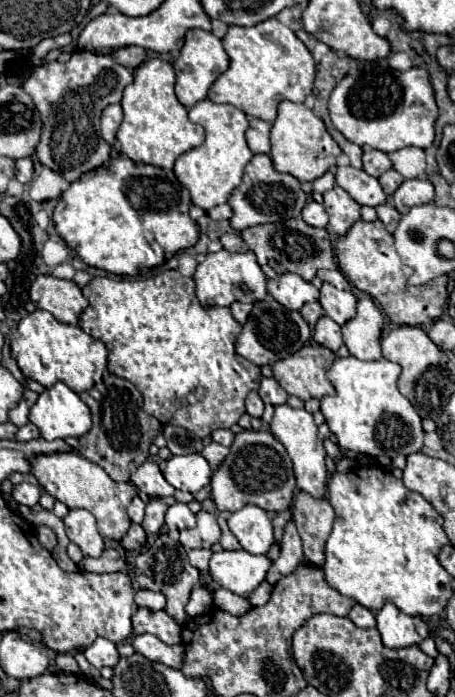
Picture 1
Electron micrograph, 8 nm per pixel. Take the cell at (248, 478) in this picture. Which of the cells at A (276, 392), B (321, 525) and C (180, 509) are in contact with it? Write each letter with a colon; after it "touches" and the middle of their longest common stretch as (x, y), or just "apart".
A: apart
B: touches (293, 499)
C: apart

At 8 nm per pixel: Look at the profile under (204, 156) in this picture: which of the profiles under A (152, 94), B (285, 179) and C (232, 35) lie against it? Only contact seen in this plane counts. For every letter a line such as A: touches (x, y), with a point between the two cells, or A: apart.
A: touches (195, 146)
B: touches (241, 178)
C: touches (228, 104)

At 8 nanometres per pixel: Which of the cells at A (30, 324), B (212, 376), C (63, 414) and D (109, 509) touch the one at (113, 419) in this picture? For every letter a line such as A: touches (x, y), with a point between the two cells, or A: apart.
A: touches (95, 385)
B: touches (140, 394)
C: touches (90, 414)
D: touches (101, 467)

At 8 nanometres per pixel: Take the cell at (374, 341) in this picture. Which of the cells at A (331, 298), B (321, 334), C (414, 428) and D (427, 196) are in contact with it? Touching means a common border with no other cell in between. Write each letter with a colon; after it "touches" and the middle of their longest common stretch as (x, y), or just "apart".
A: touches (354, 315)
B: touches (342, 335)
C: touches (364, 360)
D: apart

